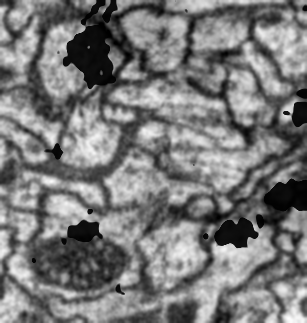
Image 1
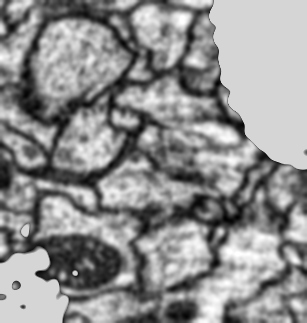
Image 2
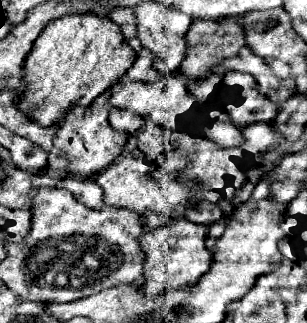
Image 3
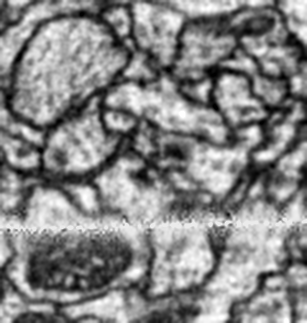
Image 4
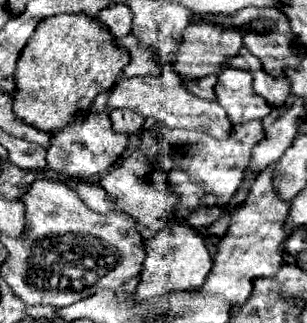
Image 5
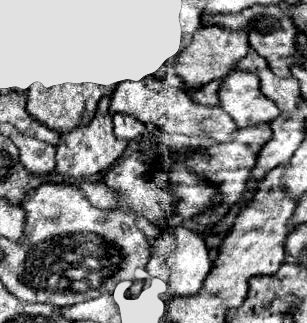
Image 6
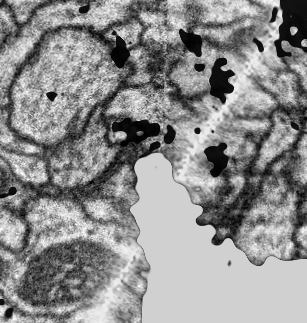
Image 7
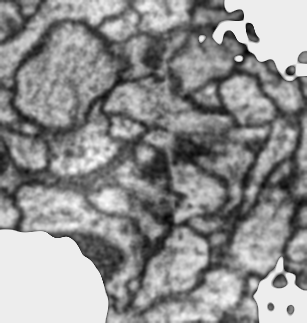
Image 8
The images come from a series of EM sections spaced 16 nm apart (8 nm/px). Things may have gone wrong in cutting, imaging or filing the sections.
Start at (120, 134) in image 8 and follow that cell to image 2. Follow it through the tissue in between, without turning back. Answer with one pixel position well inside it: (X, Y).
(132, 123)

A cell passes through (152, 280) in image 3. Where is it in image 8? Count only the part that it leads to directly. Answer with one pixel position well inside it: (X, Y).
(175, 269)

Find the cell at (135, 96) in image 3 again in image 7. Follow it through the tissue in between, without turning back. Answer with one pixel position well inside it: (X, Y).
(150, 106)

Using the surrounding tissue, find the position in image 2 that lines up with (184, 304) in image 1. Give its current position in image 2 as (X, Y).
(186, 301)

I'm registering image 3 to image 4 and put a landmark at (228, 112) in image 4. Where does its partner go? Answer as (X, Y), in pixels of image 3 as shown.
(235, 112)

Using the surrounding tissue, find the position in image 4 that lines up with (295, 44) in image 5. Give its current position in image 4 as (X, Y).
(290, 44)

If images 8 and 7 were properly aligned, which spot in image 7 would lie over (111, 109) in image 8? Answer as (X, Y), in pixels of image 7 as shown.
(112, 114)

